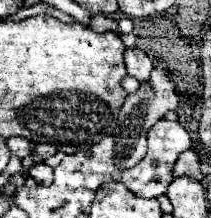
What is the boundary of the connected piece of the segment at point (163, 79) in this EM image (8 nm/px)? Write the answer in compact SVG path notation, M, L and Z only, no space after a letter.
M158 68L152 70L152 80L148 80L148 84L140 84L140 88L134 94L126 96L126 102L118 114L116 130L112 134L114 136L114 152L116 152L116 168L132 168L144 158L146 134L154 126L154 122L156 122L154 118L162 118L162 114L166 114L166 110L176 110L180 106L180 96L182 94L176 92L168 74Z

